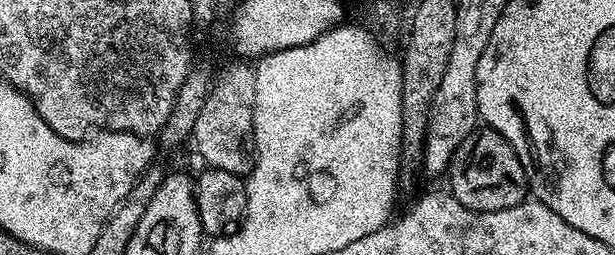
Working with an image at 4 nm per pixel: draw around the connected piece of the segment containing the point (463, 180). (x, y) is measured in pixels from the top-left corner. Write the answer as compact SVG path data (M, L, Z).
M488 126L478 127L476 132L463 138L449 163L448 180L447 188L453 197L476 212L507 210L526 199L529 186L523 162L519 162L519 154L515 154L511 142Z

